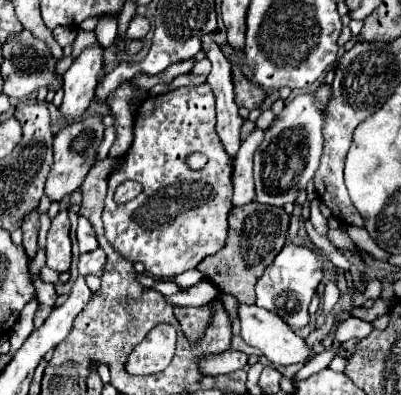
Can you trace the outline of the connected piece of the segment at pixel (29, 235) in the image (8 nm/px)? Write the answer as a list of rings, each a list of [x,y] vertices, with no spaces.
[[[32,211],[24,219],[24,225],[22,225],[22,231],[24,231],[24,243],[22,243],[22,247],[26,249],[28,259],[34,259],[36,251],[38,251],[38,243],[36,243],[36,239],[38,239],[38,227],[40,227],[38,211]]]

